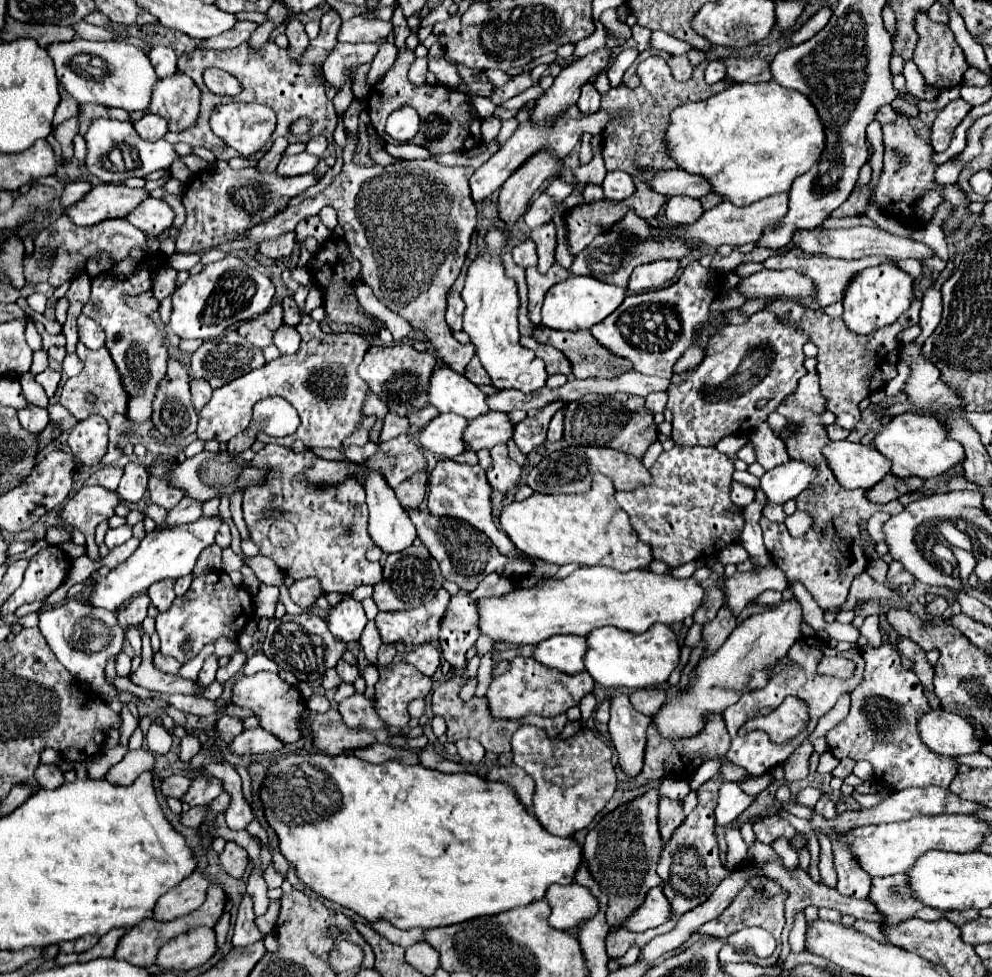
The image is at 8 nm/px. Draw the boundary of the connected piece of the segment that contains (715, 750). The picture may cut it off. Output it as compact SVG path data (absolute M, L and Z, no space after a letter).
M710 713L710 717L706 717L706 725L702 727L702 733L698 733L698 737L658 737L658 729L654 729L654 723L650 723L648 733L646 733L646 753L644 753L644 769L642 773L630 781L630 783L618 783L618 787L626 789L626 787L634 787L634 785L642 785L650 779L662 779L664 775L664 765L668 765L674 771L674 777L678 779L692 779L692 775L696 773L696 769L708 759L708 757L720 757L728 751L730 747L730 735L726 731L724 719L718 713Z

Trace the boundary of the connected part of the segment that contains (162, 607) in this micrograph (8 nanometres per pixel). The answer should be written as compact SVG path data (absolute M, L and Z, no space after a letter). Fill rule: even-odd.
M166 579L166 581L158 581L154 585L150 585L148 595L152 599L152 605L164 613L166 609L170 609L172 601L174 601L174 579Z

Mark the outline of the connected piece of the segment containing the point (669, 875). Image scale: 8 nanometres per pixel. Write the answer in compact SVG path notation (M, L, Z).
M722 771L712 777L712 793L698 791L696 809L682 821L682 825L674 831L674 837L664 843L658 863L658 875L662 877L662 889L668 897L674 913L686 913L708 899L722 879L730 875L730 871L722 865L718 855L718 839L716 839L716 817L714 809L718 803L718 791L724 783Z

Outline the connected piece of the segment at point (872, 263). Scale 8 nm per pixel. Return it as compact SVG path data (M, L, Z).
M790 249L786 251L784 255L774 255L770 259L764 261L764 265L768 269L794 269L806 277L810 277L816 285L818 285L818 293L816 293L816 301L820 305L832 305L832 303L838 303L842 301L844 293L846 293L846 285L850 285L850 281L854 279L854 273L862 271L862 269L868 269L868 267L876 267L880 263L892 263L896 265L896 259L888 259L888 257L862 257L862 259L834 259L834 257L826 257L826 255L808 255L808 253L802 253L800 249Z

